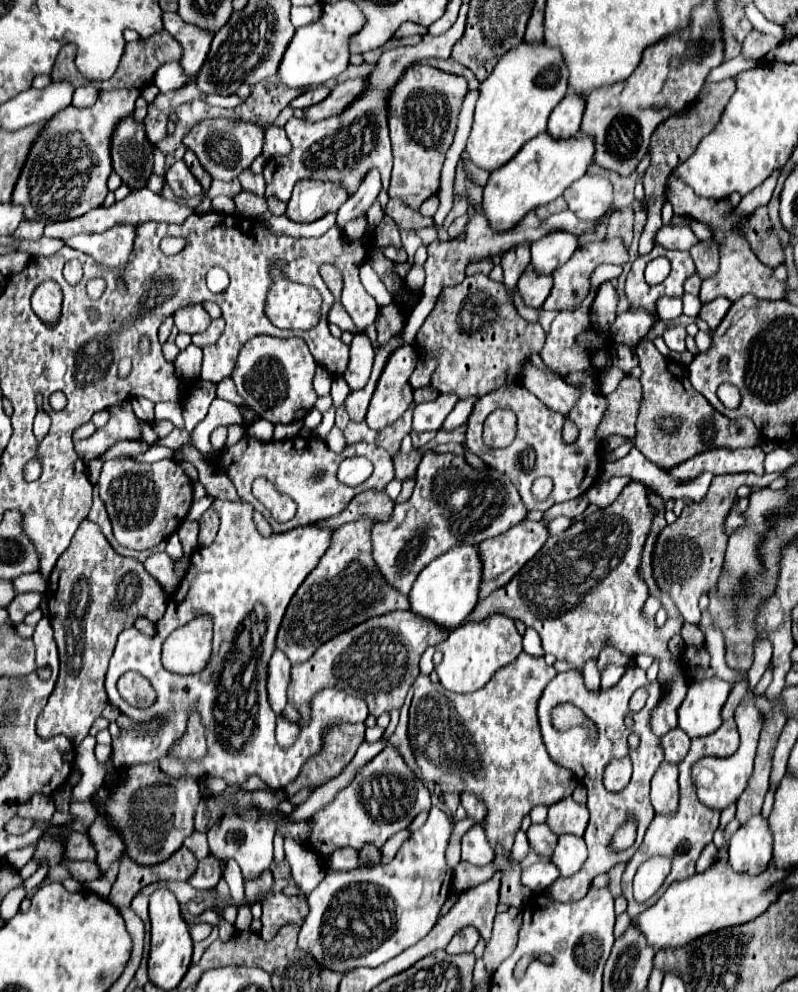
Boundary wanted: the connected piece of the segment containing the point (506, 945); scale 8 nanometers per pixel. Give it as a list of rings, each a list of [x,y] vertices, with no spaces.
[[[509,907],[505,913],[499,913],[493,923],[493,935],[485,945],[483,961],[489,973],[493,973],[503,959],[507,959],[519,937],[519,929],[523,923],[523,913],[517,907]]]

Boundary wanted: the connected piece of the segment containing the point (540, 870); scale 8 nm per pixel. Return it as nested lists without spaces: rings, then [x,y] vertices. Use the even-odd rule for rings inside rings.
[[[549,861],[549,863],[535,863],[527,871],[523,871],[521,879],[527,887],[531,887],[535,893],[541,893],[549,881],[555,881],[559,877],[559,867]]]

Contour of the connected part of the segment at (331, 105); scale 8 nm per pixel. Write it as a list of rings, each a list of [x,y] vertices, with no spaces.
[[[353,79],[353,81],[339,83],[329,93],[329,97],[325,101],[303,109],[303,113],[305,113],[303,119],[309,121],[309,123],[315,123],[315,121],[321,121],[321,119],[325,119],[329,115],[339,113],[339,109],[345,109],[363,91],[363,85],[365,85],[365,79]]]

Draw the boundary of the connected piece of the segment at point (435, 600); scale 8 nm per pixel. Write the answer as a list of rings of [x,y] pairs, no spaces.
[[[455,547],[441,555],[439,559],[433,559],[415,579],[411,591],[409,591],[409,611],[433,621],[441,629],[457,629],[473,611],[477,603],[477,585],[481,579],[481,561],[477,555],[477,547]]]

